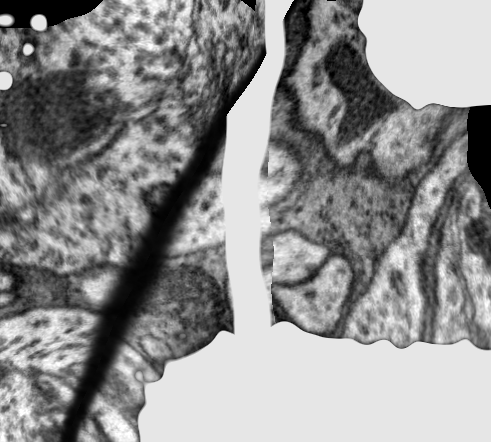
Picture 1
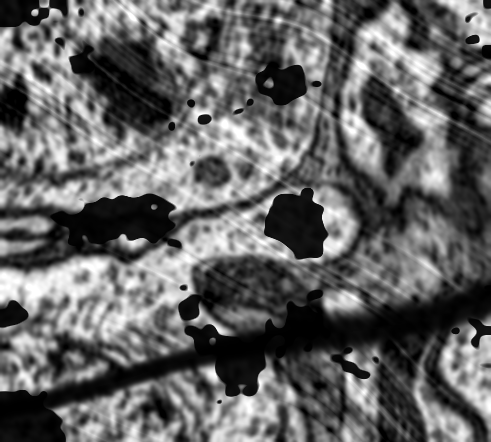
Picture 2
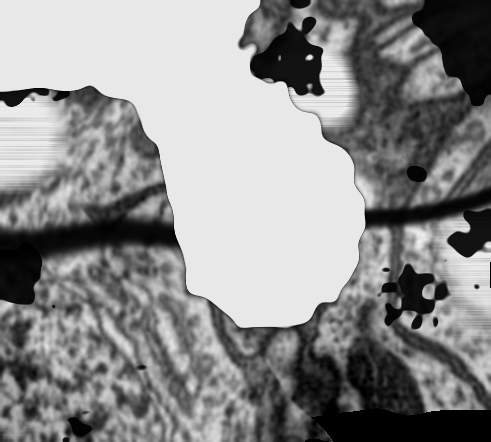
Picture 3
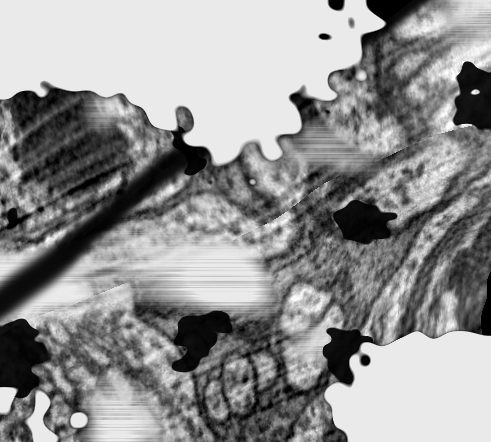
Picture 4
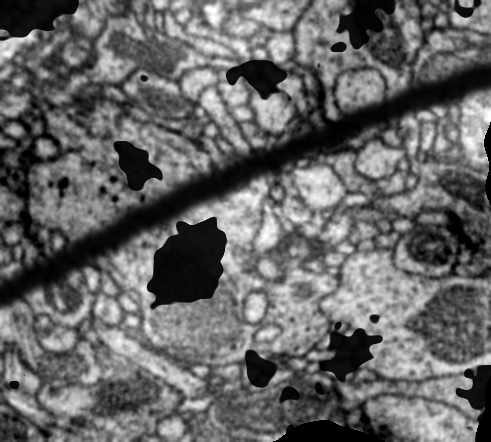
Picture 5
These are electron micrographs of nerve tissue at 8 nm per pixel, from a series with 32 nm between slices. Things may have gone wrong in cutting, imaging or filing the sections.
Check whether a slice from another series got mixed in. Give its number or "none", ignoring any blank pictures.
5

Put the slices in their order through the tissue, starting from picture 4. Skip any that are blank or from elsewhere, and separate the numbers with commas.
4, 1, 2, 3

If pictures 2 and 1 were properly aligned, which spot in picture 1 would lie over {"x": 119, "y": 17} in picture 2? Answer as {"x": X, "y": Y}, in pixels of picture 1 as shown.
{"x": 42, "y": 52}

